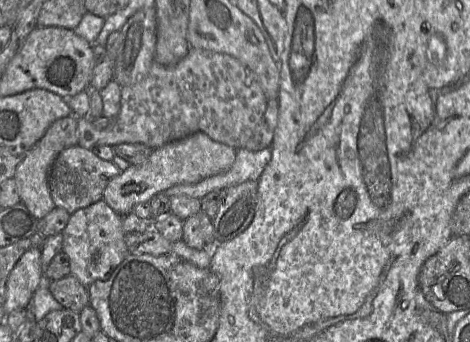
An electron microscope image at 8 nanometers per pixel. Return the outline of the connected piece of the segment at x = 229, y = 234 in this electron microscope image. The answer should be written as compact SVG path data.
M258 180L222 189L220 195L221 204L212 223L215 242L226 242L251 224L258 201Z

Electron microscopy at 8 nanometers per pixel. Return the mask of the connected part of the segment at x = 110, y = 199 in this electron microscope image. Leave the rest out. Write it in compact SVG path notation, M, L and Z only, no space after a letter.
M195 132L185 138L153 149L149 159L141 165L130 165L107 185L103 200L118 214L124 216L142 202L164 193L179 184L194 184L207 177L228 171L235 162L237 149L213 140L204 132Z

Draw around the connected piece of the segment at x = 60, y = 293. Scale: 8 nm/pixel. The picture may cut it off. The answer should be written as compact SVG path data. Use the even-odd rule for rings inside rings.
M71 274L60 280L49 282L49 289L56 301L65 309L80 313L90 305L88 287Z

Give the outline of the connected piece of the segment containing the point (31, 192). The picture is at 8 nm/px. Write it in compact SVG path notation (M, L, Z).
M70 115L60 118L49 126L44 136L26 153L23 161L17 166L14 178L21 202L37 219L45 217L56 207L49 187L49 175L54 161L61 151L77 144L77 117Z

